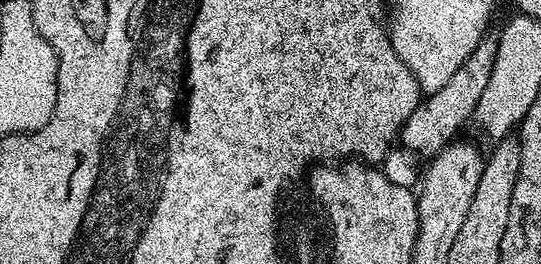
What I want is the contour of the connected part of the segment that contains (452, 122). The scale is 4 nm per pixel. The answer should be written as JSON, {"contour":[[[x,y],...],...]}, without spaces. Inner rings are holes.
{"contour":[[[486,33],[475,45],[471,57],[459,65],[459,70],[447,80],[447,85],[438,91],[430,91],[422,98],[420,105],[407,117],[399,132],[399,143],[404,150],[418,157],[437,155],[458,138],[457,130],[473,119],[473,110],[479,105],[479,97],[483,97],[483,89],[487,89],[487,81],[491,77],[491,69],[495,65],[497,52],[497,35]]]}

